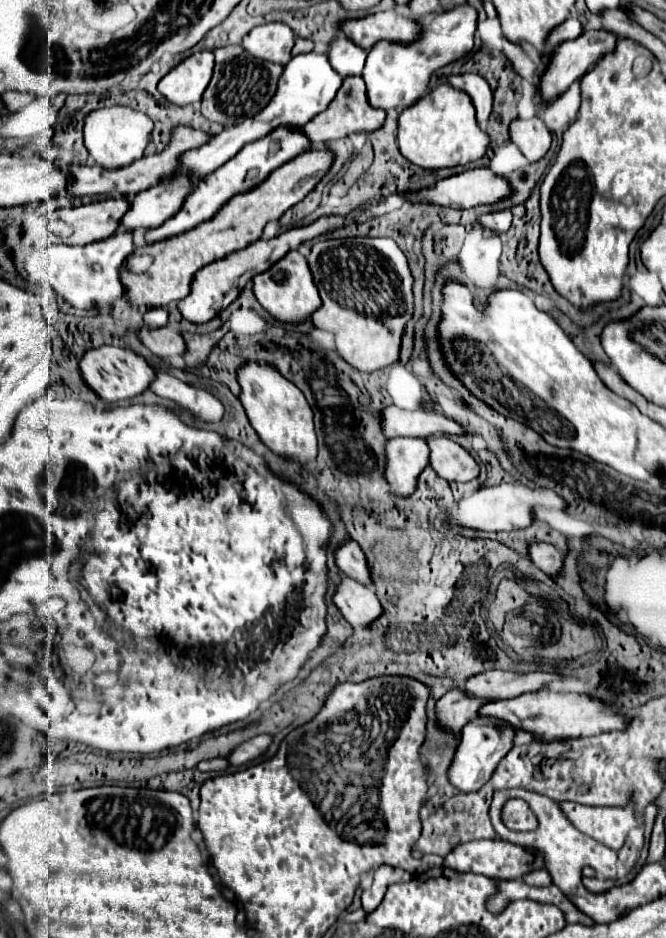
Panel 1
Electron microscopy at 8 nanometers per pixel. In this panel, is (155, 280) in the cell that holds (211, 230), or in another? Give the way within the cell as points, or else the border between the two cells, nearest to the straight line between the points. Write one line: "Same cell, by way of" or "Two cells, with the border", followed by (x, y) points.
Same cell, by way of (189, 261)

